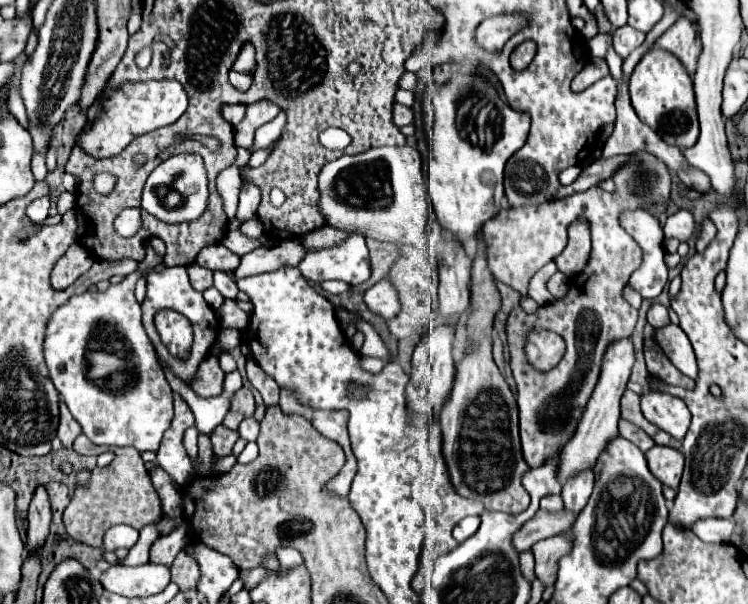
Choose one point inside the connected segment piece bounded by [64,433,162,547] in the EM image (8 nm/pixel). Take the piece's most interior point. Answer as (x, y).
(122, 493)

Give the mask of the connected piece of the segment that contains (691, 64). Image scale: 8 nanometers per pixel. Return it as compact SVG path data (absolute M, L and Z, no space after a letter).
M678 19L670 29L666 29L658 39L656 45L678 55L682 65L690 71L694 77L698 67L698 57L702 53L702 43L698 41L696 25L688 19Z

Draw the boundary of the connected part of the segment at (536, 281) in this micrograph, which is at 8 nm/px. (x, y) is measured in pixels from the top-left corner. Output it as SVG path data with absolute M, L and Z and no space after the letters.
M548 263L544 265L530 281L528 285L528 295L538 303L538 305L548 305L548 303L554 303L556 297L546 289L546 281L556 273L556 265L554 263Z

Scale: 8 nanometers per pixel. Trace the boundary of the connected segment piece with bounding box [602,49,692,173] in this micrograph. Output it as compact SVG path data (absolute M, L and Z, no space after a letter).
M614 49L608 51L606 55L606 63L610 67L610 75L616 79L618 83L618 95L616 95L616 111L618 111L618 119L616 119L616 129L610 137L610 141L606 141L606 145L602 147L602 157L612 157L612 155L618 155L618 153L626 153L626 155L632 155L632 153L638 153L638 151L646 151L646 153L652 153L654 157L658 157L660 161L666 163L668 169L672 169L674 173L680 173L680 171L690 171L692 165L686 161L686 157L682 155L682 149L680 147L674 147L674 145L668 145L656 131L652 131L648 125L644 125L632 103L630 103L630 93L628 93L628 81L622 77L622 59L614 53Z

